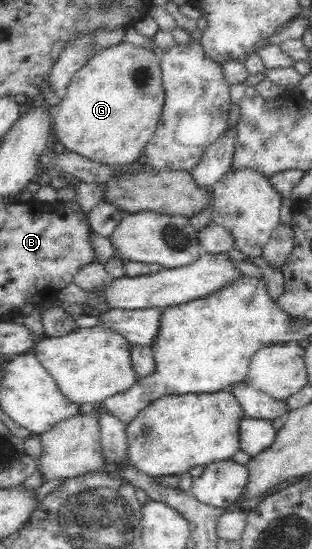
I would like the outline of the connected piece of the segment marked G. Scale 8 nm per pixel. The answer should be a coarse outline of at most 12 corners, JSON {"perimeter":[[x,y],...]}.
{"perimeter":[[119,43],[53,115],[65,150],[137,161],[164,107],[160,52]]}

